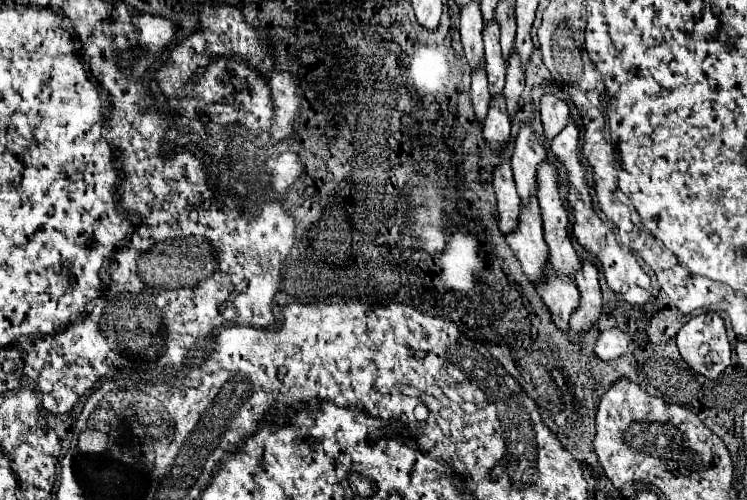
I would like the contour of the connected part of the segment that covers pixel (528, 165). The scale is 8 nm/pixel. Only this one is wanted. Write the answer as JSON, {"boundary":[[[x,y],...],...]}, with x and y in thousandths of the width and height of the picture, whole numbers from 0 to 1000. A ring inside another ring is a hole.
{"boundary":[[[701,246],[688,282],[688,306],[683,318],[691,378],[701,402],[712,386],[718,386],[718,334],[728,318],[731,318],[731,298],[728,298],[726,282],[720,278],[720,270],[710,254],[710,246]]]}

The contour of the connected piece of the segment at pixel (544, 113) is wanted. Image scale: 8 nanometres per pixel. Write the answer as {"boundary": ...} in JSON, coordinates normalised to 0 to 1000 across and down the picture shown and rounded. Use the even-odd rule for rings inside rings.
{"boundary":[[[731,182],[731,190],[726,190],[723,198],[723,234],[726,234],[726,250],[728,250],[728,270],[734,278],[742,278],[752,254],[760,242],[760,210],[752,194],[742,190],[739,182]]]}

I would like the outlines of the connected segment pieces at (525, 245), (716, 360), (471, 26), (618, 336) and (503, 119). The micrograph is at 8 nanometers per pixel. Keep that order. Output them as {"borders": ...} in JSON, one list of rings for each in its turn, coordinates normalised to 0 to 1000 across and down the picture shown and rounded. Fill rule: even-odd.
{"borders":[[[[712,390],[710,402],[699,410],[693,454],[677,470],[677,482],[699,526],[704,554],[712,566],[720,566],[726,558],[726,534],[734,518],[734,494],[726,474],[726,438],[718,390]]],[[[948,622],[926,634],[905,670],[905,686],[910,698],[913,718],[934,746],[940,746],[948,758],[959,758],[975,730],[977,730],[977,686],[972,674],[969,642],[961,626]]],[[[635,2],[629,10],[621,10],[618,30],[616,30],[616,70],[618,70],[621,106],[632,134],[643,130],[648,118],[645,54],[648,54],[648,38],[645,38],[645,22],[643,22],[643,6]]],[[[814,658],[803,666],[795,702],[803,718],[825,718],[841,702],[841,670],[830,658]]],[[[672,186],[656,198],[656,218],[648,238],[648,278],[661,302],[669,302],[683,278],[683,234]]]]}

